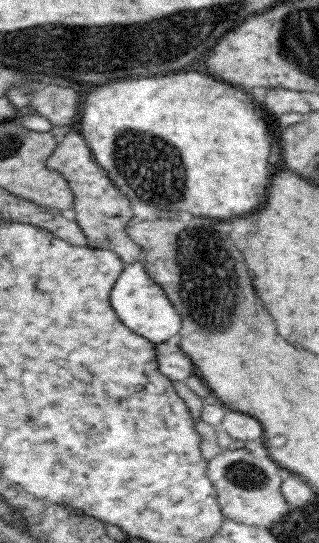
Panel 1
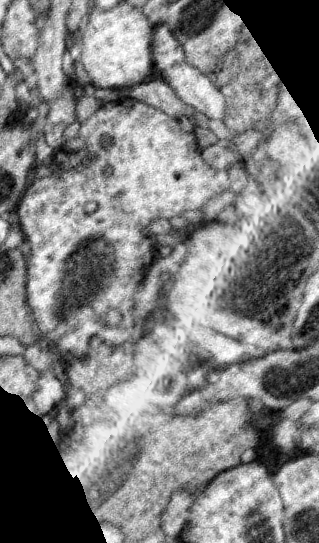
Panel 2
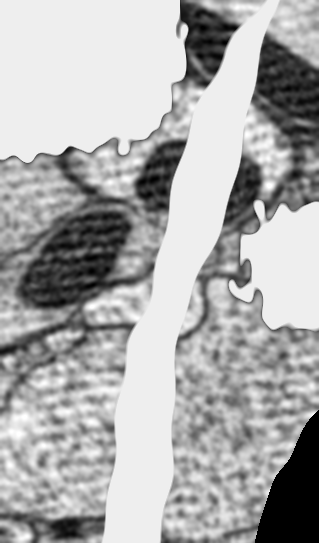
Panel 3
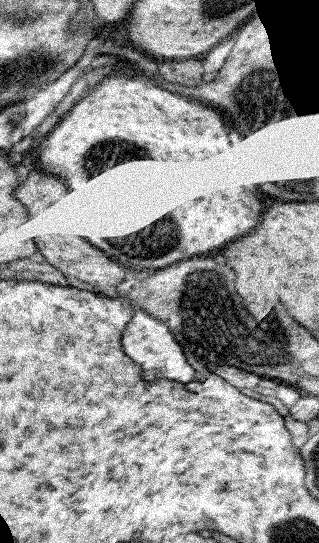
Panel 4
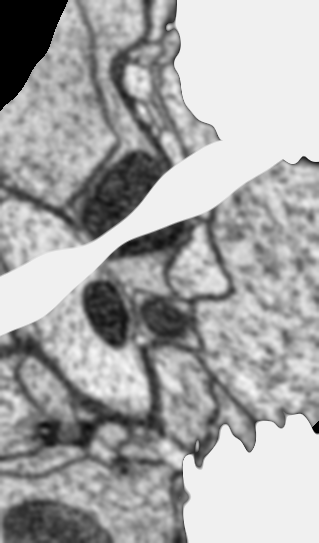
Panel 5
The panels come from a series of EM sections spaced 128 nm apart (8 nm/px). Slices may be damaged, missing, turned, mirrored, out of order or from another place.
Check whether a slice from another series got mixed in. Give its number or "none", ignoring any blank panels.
2

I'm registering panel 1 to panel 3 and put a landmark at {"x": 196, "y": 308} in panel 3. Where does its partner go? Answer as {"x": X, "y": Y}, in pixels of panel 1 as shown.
{"x": 121, "y": 290}

